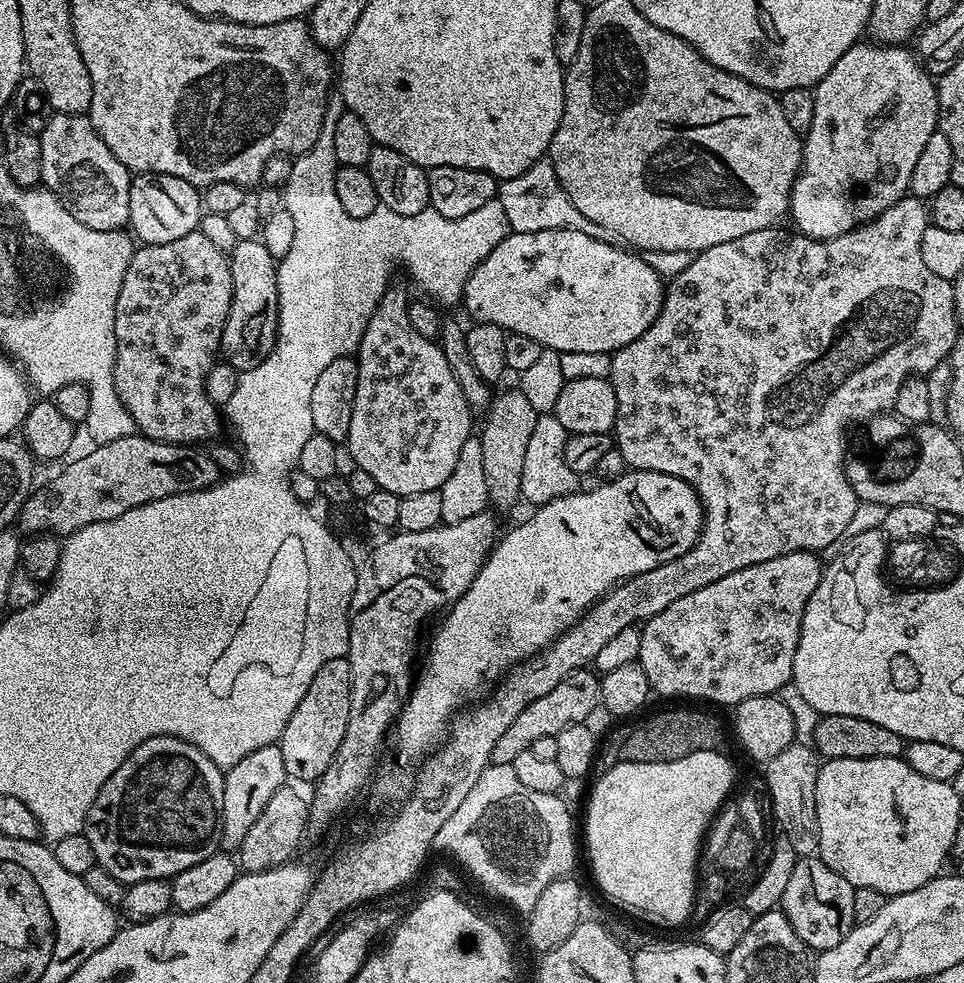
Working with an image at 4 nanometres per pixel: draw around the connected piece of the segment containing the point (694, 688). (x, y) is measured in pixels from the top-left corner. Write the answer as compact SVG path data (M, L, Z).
M795 552L778 558L770 558L770 562L758 562L754 566L746 566L746 570L734 570L734 574L726 574L726 578L718 578L718 582L710 582L710 586L702 586L702 590L694 590L694 594L686 594L686 598L678 598L671 606L666 606L662 614L650 618L640 632L640 668L646 674L649 689L653 693L661 692L664 696L693 696L696 700L713 700L716 704L741 704L746 698L755 696L771 696L779 693L783 684L789 683L794 666L794 650L798 646L802 614L806 610L806 602L810 602L810 594L820 581L822 560L814 552Z

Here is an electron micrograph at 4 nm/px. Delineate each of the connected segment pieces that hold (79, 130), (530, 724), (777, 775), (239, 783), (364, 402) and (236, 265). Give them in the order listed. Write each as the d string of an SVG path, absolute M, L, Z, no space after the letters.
M58 112L49 115L44 129L38 132L41 144L43 187L53 192L86 226L94 230L120 230L128 224L132 176L102 142L87 115Z
M579 668L577 672L571 672L566 679L558 682L558 686L554 686L554 690L542 694L542 698L534 698L534 702L530 702L526 710L514 718L514 722L510 722L506 734L502 734L494 746L491 763L511 764L518 754L529 751L537 738L550 738L566 730L566 726L585 723L589 719L587 716L598 708L599 699L600 687L595 671Z
M793 742L789 748L782 750L780 754L774 754L774 758L770 758L763 765L764 784L768 787L772 816L790 846L794 846L797 857L817 855L820 846L816 787L821 763L821 757L815 748Z
M279 743L262 746L254 754L246 754L239 762L224 772L222 790L222 810L220 811L220 846L223 851L232 854L242 846L242 838L254 826L255 820L262 814L266 802L279 788L285 787L286 777L282 766L282 750Z
M389 286L374 314L370 314L360 347L354 353L358 374L350 414L350 434L346 441L346 449L352 455L351 463L366 470L366 474L374 478L377 488L399 497L441 488L446 478L454 474L463 444L474 435L468 396L439 343L422 338L422 334L414 330L408 313L409 303L410 295L406 289Z
M260 239L237 240L228 265L232 275L232 301L226 326L222 330L220 352L223 359L241 373L258 366L276 345L278 330L277 260Z

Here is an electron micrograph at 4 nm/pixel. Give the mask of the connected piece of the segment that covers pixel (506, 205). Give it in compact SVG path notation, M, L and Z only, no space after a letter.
M547 159L538 160L530 170L518 174L514 178L503 181L498 188L498 199L502 202L502 210L506 210L508 227L512 232L537 232L538 230L582 230L591 236L597 235L597 228L570 202L566 190L558 182L558 174L554 174L554 166Z

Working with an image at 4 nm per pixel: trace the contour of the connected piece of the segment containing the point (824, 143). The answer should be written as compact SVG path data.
M857 42L850 50L846 50L846 54L842 54L842 58L838 58L838 62L834 62L830 74L826 74L826 78L822 78L814 88L816 94L814 122L802 140L802 167L792 187L790 205L790 220L792 216L793 222L796 223L793 224L795 231L801 232L803 236L809 236L812 240L829 240L838 234L844 234L851 228L856 228L859 224L865 224L867 220L874 219L890 206L894 206L894 202L901 200L908 192L910 173L918 163L918 157L922 154L922 149L926 147L926 141L929 140L930 134L938 131L940 111L938 110L938 94L936 93L937 81L926 71L923 63L918 59L917 53L904 46L864 43Z

